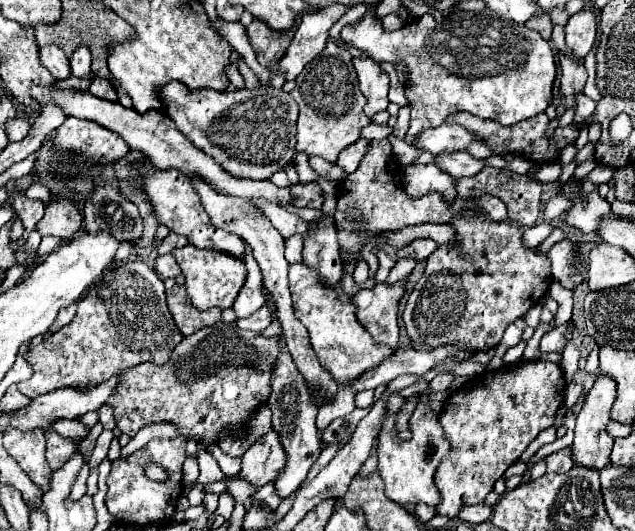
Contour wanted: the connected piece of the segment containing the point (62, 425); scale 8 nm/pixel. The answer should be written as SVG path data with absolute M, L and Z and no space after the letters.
M59 419L52 423L52 425L49 425L46 430L56 431L66 438L81 437L81 439L84 439L88 435L90 428L77 420Z

